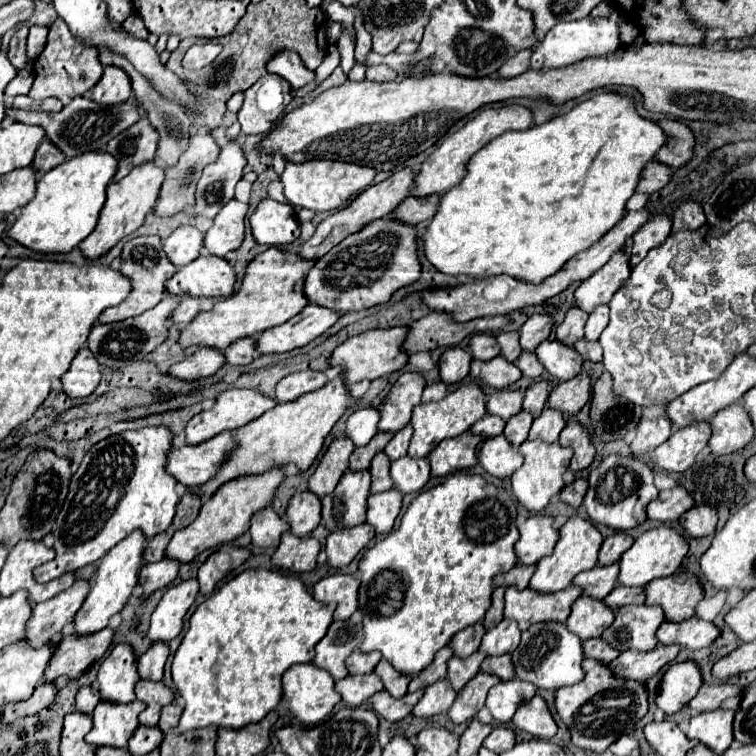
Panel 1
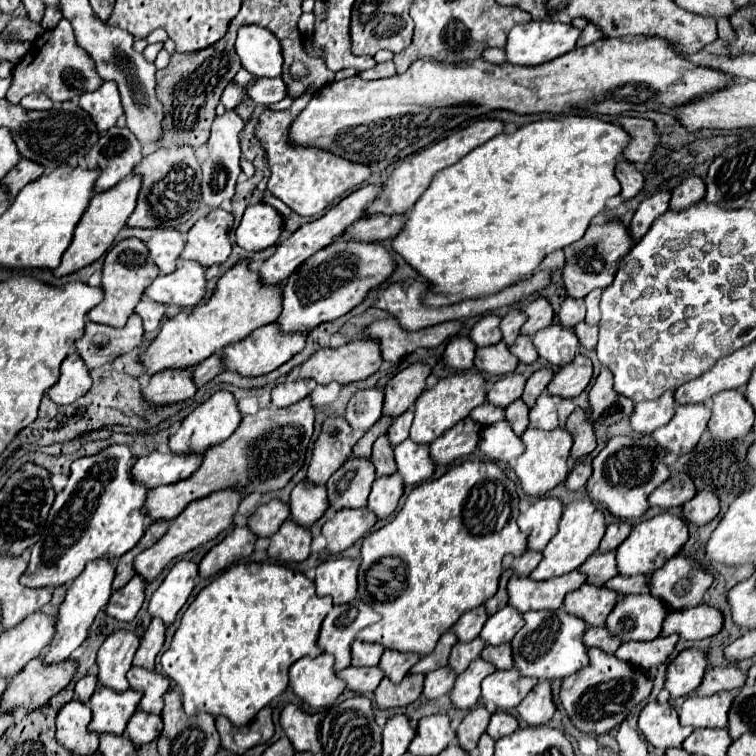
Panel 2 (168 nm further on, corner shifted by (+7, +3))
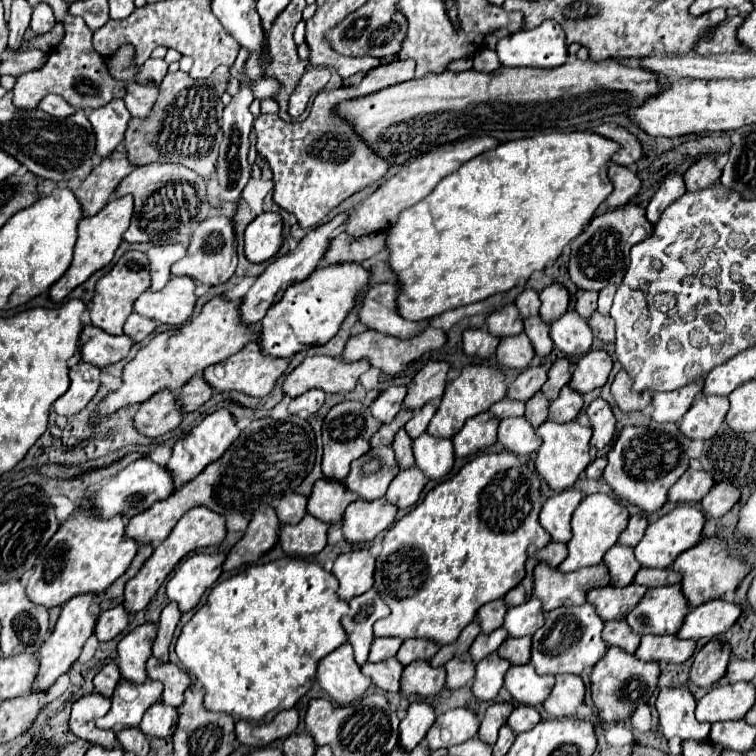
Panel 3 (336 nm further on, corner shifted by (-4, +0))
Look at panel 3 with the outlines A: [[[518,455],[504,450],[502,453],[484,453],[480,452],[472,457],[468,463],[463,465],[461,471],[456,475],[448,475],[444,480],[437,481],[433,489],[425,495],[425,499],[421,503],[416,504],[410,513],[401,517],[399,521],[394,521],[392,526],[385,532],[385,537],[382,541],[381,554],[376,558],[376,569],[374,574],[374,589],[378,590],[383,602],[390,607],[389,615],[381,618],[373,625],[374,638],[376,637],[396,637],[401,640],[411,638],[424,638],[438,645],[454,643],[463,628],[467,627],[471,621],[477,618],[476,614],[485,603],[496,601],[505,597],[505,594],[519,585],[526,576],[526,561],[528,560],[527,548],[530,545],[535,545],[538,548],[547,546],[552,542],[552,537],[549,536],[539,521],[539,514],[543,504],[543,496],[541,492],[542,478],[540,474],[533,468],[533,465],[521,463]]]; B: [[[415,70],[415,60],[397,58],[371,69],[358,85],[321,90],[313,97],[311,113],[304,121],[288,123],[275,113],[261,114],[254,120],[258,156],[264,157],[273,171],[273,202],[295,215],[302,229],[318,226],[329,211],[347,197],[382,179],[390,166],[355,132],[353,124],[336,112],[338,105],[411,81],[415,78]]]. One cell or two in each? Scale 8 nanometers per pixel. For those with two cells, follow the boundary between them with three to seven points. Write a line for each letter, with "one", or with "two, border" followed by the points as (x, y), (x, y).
A: one
B: one

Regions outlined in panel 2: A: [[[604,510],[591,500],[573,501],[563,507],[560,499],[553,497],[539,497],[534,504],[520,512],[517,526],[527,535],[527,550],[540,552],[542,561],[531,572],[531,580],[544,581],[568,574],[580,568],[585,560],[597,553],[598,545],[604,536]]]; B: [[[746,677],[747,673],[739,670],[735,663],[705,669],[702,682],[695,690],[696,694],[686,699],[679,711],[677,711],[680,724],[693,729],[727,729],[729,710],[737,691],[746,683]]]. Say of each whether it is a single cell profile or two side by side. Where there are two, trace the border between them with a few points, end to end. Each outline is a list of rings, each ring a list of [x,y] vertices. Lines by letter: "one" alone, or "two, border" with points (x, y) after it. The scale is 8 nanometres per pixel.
A: two, border (563, 507), (557, 530), (541, 553)
B: two, border (736, 691), (719, 691), (707, 696), (695, 695)

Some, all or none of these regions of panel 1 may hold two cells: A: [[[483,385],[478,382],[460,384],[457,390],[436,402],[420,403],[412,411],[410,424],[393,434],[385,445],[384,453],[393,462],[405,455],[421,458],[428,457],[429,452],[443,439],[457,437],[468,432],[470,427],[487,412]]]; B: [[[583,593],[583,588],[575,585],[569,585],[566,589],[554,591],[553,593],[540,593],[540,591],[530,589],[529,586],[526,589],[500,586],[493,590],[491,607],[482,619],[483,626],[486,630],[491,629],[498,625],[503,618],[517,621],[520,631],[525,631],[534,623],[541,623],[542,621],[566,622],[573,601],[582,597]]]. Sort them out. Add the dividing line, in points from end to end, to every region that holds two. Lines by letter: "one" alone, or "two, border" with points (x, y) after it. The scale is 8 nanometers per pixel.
A: two, border (410, 423), (413, 431), (407, 448), (408, 453)
B: two, border (508, 586), (503, 596), (504, 617)

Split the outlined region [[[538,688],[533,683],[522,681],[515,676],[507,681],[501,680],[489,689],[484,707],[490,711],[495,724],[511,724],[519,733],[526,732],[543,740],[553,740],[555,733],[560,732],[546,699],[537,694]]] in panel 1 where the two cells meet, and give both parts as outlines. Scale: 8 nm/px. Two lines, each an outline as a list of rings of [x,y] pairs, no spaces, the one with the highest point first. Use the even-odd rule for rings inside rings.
[[[516,676],[507,681],[501,680],[489,689],[484,707],[490,711],[495,724],[511,724],[517,708],[532,699],[537,690],[536,685]]]
[[[536,694],[515,711],[511,725],[519,733],[526,732],[543,740],[553,740],[555,733],[560,732],[555,719],[547,706],[546,699]]]

